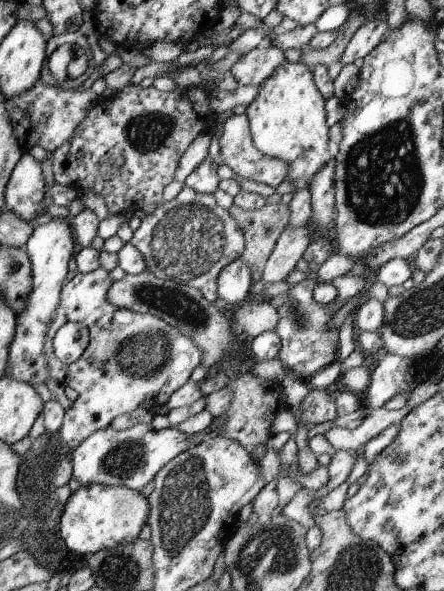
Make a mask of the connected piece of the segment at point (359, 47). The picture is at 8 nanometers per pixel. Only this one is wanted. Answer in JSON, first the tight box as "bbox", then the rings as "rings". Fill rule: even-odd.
{"bbox":[340,20,387,65],"rings":[[[384,20],[365,21],[350,38],[340,58],[340,64],[348,65],[358,58],[364,59],[379,43],[382,35],[387,32]]]}

